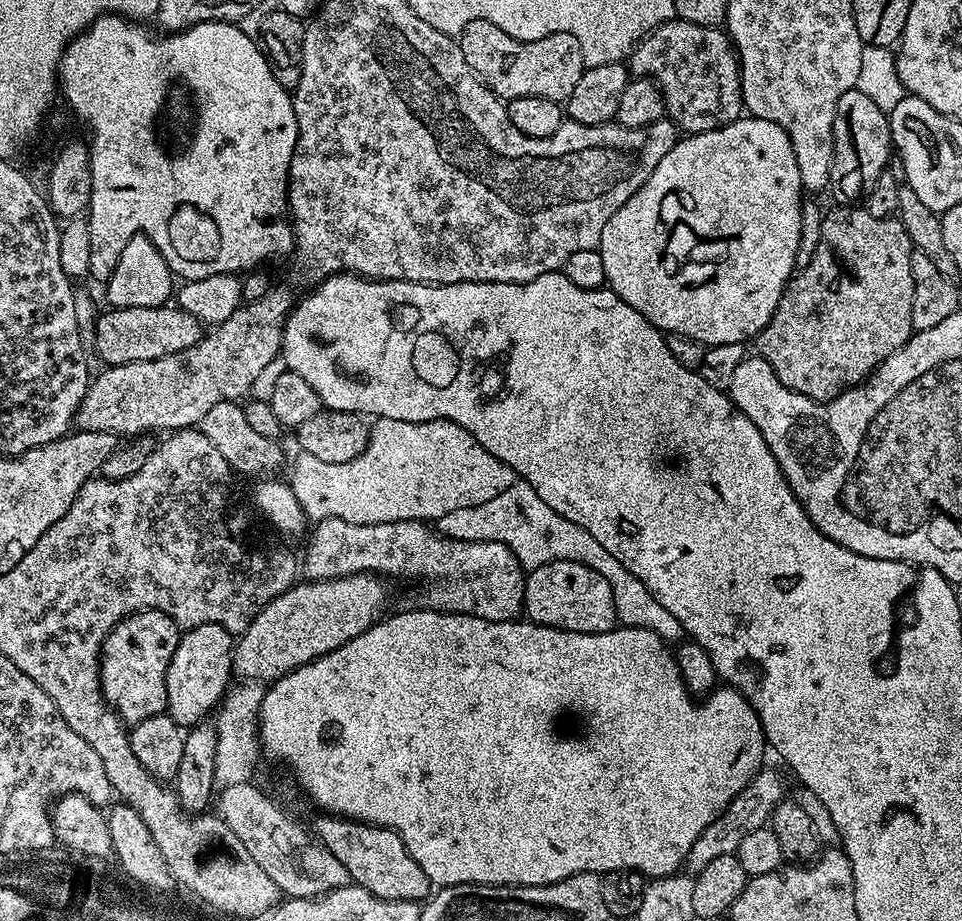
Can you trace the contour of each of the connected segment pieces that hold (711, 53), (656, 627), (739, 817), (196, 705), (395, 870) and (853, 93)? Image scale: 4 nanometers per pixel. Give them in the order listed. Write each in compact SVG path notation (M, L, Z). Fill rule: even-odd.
M679 18L667 20L632 49L631 60L633 77L647 78L660 87L667 119L681 133L721 128L732 120L739 120L745 111L740 89L740 61L723 27L707 28Z
M516 479L502 494L490 498L490 502L482 502L482 506L465 506L462 510L454 510L451 514L446 514L438 522L438 531L441 536L448 537L449 540L461 540L462 542L500 542L512 551L514 558L518 558L521 568L531 570L542 566L546 562L555 560L573 560L579 564L590 566L590 570L598 570L606 582L610 582L610 590L614 594L614 610L617 621L626 628L645 628L654 630L666 642L680 642L685 639L682 626L666 606L662 606L610 554L596 541L593 536L582 530L582 526L574 526L562 514L550 510L542 498L525 480Z
M761 767L751 782L732 799L728 809L714 822L710 822L710 826L702 830L698 842L690 846L690 854L686 861L687 871L695 874L703 870L708 863L714 862L714 858L733 855L738 842L742 842L742 838L746 838L750 830L758 830L771 821L772 811L780 805L785 796L783 778L772 768Z
M207 624L187 629L178 642L178 650L174 650L174 658L170 658L170 666L166 670L166 698L168 699L167 715L181 726L195 726L207 721L214 709L223 701L229 691L228 679L233 679L232 654L234 651L233 633L217 624Z
M328 814L317 815L314 835L320 843L346 866L348 879L360 885L380 899L411 900L424 902L429 899L434 885L426 870L414 862L410 850L394 830L380 828L376 824L365 824L359 820L333 818Z
M859 87L846 90L842 98L838 98L838 106L834 114L834 138L836 153L832 163L837 169L849 168L845 176L833 175L830 181L830 192L840 202L860 202L878 182L878 178L886 171L889 160L894 156L892 147L892 131L888 125L889 113L878 110L878 102L874 98L866 98Z

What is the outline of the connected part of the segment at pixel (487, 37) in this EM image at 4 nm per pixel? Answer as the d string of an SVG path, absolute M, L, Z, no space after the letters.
M475 20L460 31L458 43L466 62L470 62L470 70L474 70L480 77L480 81L505 102L523 96L537 96L538 98L550 98L557 102L566 102L570 98L570 93L574 91L578 78L582 78L585 70L582 46L578 46L578 38L574 38L574 34L559 32L537 40L519 40L506 34L506 30L498 30L494 22Z

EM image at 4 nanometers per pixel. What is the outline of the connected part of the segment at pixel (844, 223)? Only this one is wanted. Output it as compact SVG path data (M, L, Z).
M836 206L840 208L836 208L833 212L825 211L823 213L823 220L821 222L821 238L818 240L817 250L814 252L814 256L810 259L810 262L806 265L803 265L793 275L792 279L789 280L788 284L784 288L784 293L782 294L782 298L778 302L778 306L774 310L774 314L770 318L770 322L766 322L766 326L761 330L759 336L755 337L754 344L757 344L758 347L758 355L761 356L763 360L766 362L770 362L770 366L774 370L774 374L778 374L778 378L783 384L788 388L793 388L798 394L802 394L806 398L814 398L815 400L833 400L835 396L840 396L847 388L854 388L856 385L863 382L863 380L868 379L869 376L875 372L876 367L880 365L880 363L886 358L890 358L890 354L894 354L897 352L903 344L906 343L908 339L912 337L912 323L910 322L910 302L914 302L914 274L910 274L910 258L913 254L912 247L912 239L910 238L910 234L906 234L906 226L902 226L902 222L899 218L893 218L887 216L886 218L874 218L874 214L870 214L866 211L863 206Z

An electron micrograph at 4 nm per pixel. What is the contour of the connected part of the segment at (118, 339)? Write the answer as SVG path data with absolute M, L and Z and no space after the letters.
M175 306L162 308L112 308L108 312L101 311L96 317L96 330L94 333L94 345L96 352L105 361L105 365L125 364L133 360L157 360L166 354L178 354L178 350L186 350L194 346L202 338L202 325L194 318L194 314L183 312Z

